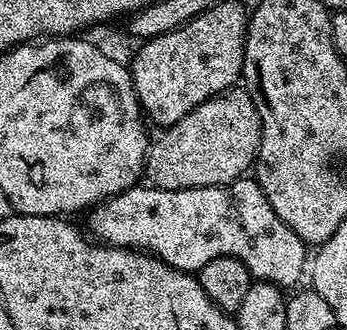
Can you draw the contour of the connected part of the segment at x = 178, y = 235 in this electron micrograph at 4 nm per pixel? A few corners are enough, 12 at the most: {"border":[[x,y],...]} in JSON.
{"border":[[257,179],[135,186],[89,209],[97,243],[181,272],[231,256],[289,289],[308,246]]}

